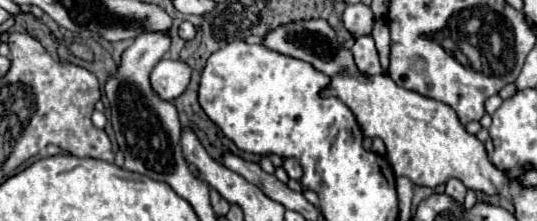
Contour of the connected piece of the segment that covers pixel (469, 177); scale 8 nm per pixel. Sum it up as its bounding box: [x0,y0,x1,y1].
[261,19,509,195]

